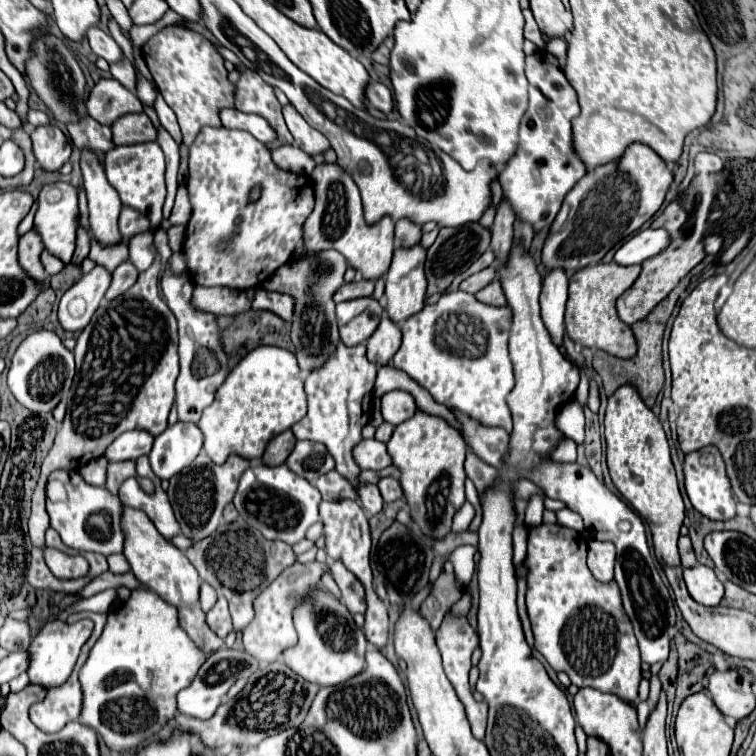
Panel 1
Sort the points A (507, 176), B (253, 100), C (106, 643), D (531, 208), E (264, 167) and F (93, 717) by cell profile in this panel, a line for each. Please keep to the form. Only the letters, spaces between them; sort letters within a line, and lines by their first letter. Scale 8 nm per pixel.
A D
B
C F
E

